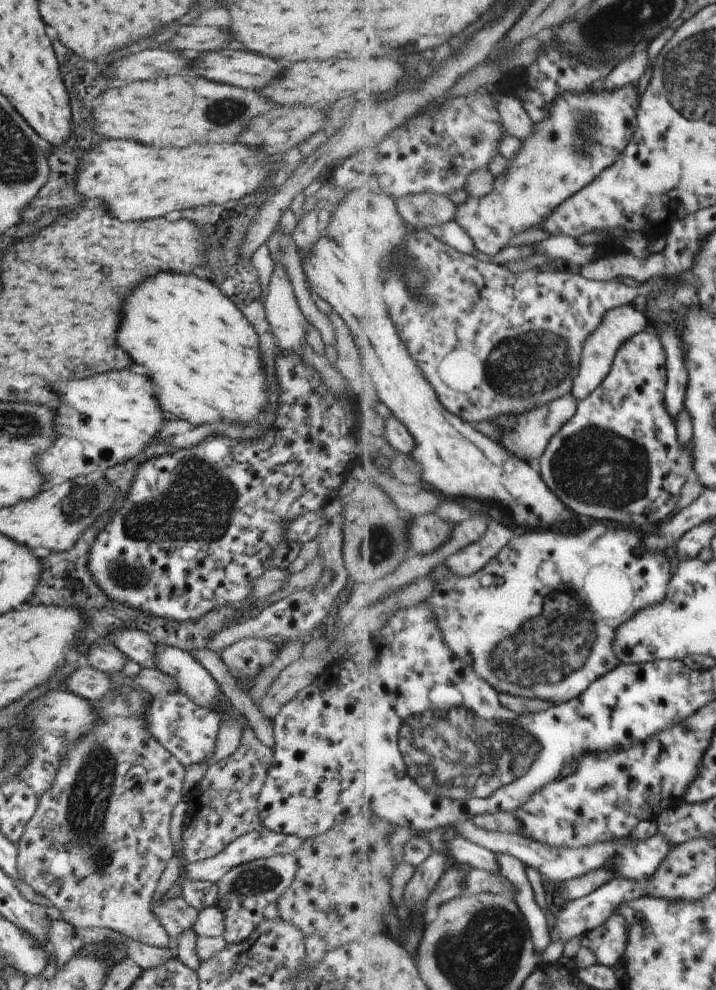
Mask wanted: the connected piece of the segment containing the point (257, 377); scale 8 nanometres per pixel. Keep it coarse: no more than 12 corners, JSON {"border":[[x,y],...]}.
{"border":[[157,272],[115,344],[192,425],[267,404],[257,335],[195,274]]}

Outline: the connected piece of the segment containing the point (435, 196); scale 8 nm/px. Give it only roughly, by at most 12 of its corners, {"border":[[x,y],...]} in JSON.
{"border":[[441,193],[395,201],[411,228],[456,218],[458,206]]}

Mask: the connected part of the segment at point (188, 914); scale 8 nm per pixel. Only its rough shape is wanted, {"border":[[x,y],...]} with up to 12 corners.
{"border":[[181,896],[153,906],[170,941],[199,912]]}

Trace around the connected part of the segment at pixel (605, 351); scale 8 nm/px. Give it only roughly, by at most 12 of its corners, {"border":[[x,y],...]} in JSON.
{"border":[[612,308],[584,342],[572,393],[591,396],[624,342],[651,326],[646,312]]}

